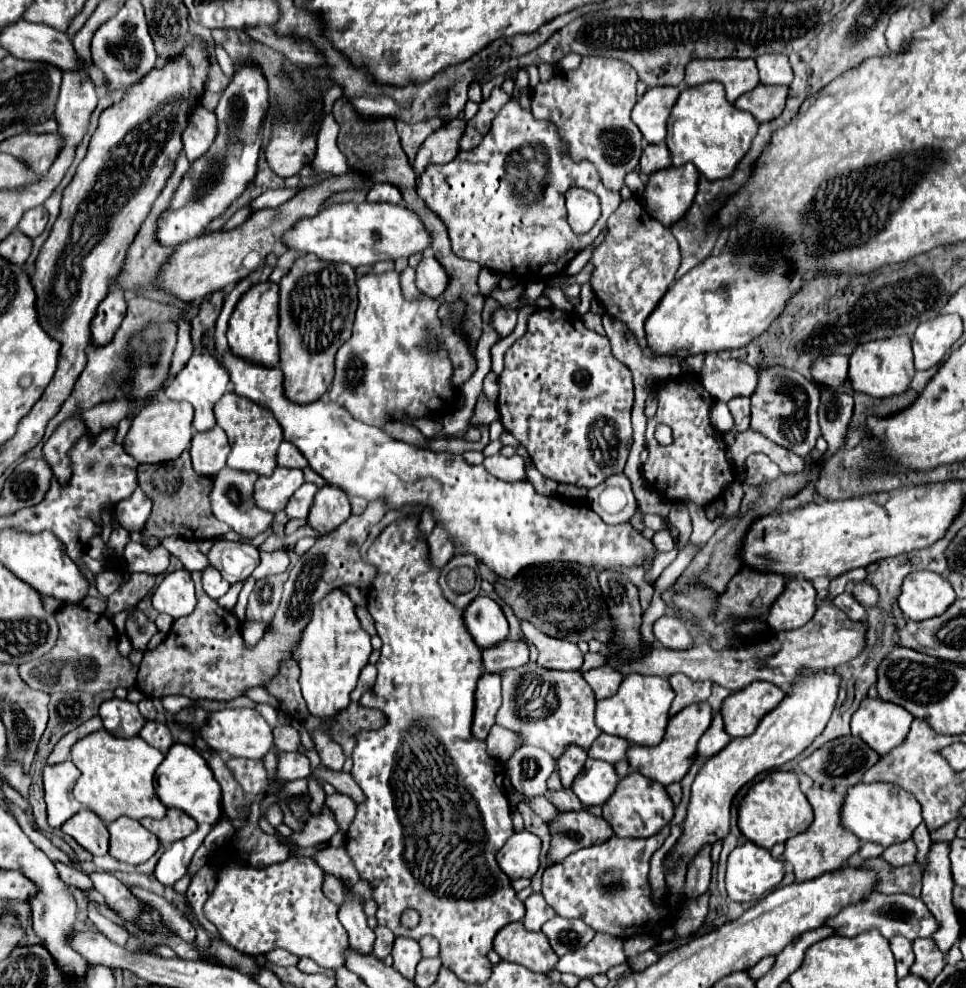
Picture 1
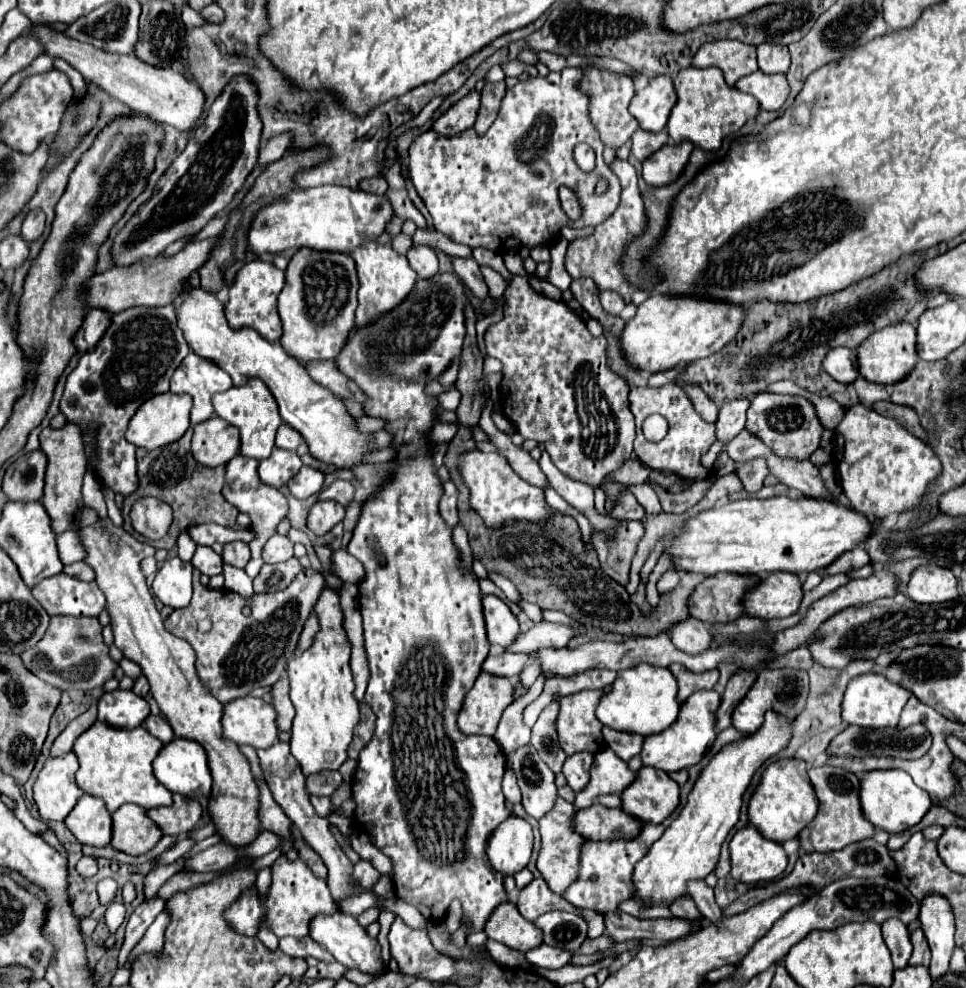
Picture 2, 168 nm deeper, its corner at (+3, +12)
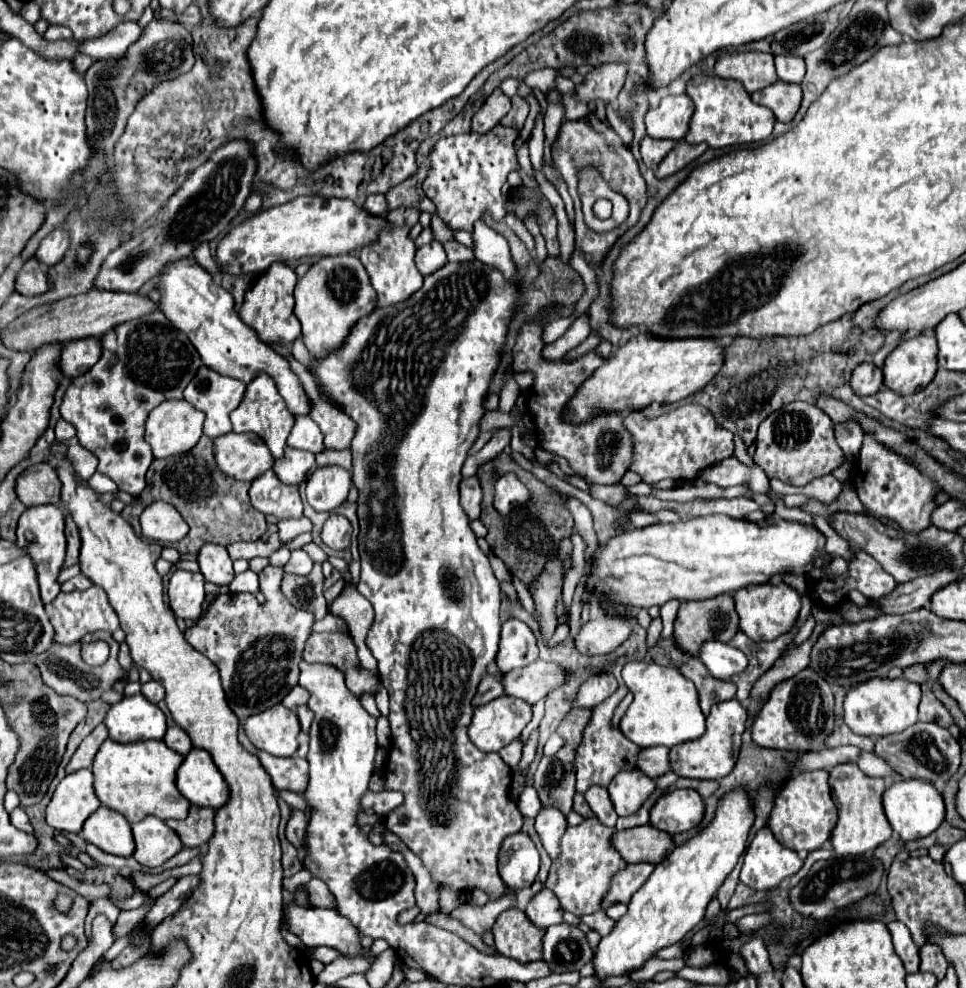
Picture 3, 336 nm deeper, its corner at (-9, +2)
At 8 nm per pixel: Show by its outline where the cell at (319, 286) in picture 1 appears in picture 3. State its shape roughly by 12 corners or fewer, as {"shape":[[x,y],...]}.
{"shape":[[322,257],[294,289],[306,349],[322,359],[374,311],[358,257]]}

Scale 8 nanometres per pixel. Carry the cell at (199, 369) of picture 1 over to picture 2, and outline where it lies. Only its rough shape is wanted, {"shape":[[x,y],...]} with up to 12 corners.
{"shape":[[190,353],[170,379],[194,399],[190,423],[214,415],[212,395],[232,387],[212,361]]}

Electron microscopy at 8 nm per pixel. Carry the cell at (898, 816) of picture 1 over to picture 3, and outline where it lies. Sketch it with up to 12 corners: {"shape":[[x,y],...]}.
{"shape":[[924,779],[894,781],[882,797],[904,839],[930,835],[944,801]]}

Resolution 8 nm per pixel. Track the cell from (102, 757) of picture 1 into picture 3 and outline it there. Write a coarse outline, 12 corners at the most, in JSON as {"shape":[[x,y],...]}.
{"shape":[[106,739],[92,763],[102,805],[130,823],[186,819],[182,755]]}

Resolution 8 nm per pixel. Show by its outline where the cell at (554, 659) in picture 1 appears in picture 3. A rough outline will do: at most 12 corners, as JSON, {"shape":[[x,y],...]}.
{"shape":[[490,555],[490,565],[500,583],[512,581],[512,575],[506,571],[496,555]]}

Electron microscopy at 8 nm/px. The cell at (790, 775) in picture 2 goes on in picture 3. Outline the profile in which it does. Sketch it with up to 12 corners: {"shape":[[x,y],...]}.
{"shape":[[824,769],[796,773],[774,801],[768,827],[792,851],[816,851],[834,829]]}

